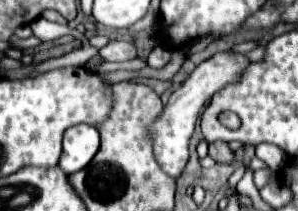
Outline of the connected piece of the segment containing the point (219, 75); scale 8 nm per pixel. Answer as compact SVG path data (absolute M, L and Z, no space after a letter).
M225 50L225 52L217 52L215 56L211 56L209 60L201 62L191 76L181 84L181 88L177 88L171 98L169 104L165 106L165 112L161 114L161 120L157 120L153 124L153 148L155 148L155 158L161 166L161 170L165 174L169 174L171 178L179 178L179 174L183 172L187 160L189 160L189 138L193 134L193 128L197 124L199 112L203 110L203 104L215 94L219 92L223 86L235 84L237 80L241 80L245 68L249 66L247 56L237 54L233 50Z

